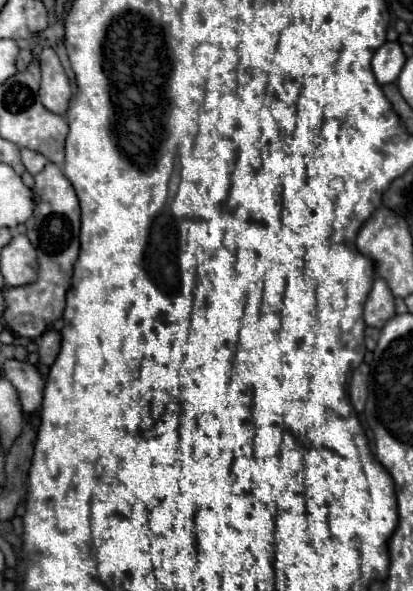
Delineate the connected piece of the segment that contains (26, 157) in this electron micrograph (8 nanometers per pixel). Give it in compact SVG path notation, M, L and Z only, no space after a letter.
M21 149L21 161L23 161L25 169L31 175L37 175L45 167L45 163L47 163L47 159L43 155L39 155L35 151L27 151L27 149Z

